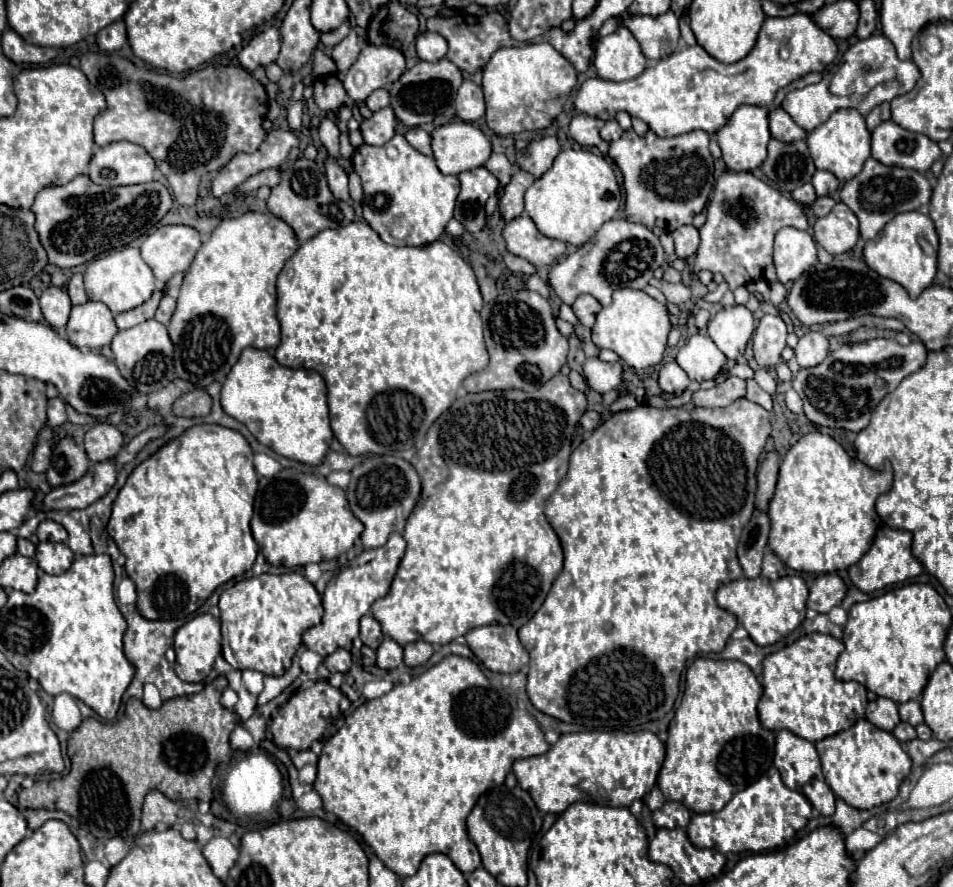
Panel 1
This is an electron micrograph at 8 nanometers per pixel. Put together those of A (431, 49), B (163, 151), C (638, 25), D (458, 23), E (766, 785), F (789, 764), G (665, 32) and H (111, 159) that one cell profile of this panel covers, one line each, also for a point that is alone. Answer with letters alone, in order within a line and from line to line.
A
B
C G
D
E
F
H

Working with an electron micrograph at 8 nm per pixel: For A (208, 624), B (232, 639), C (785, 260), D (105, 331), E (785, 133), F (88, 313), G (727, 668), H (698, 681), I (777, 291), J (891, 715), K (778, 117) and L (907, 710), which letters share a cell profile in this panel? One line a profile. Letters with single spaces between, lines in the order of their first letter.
A
B
C
D F
E K
G H
I
J
L

